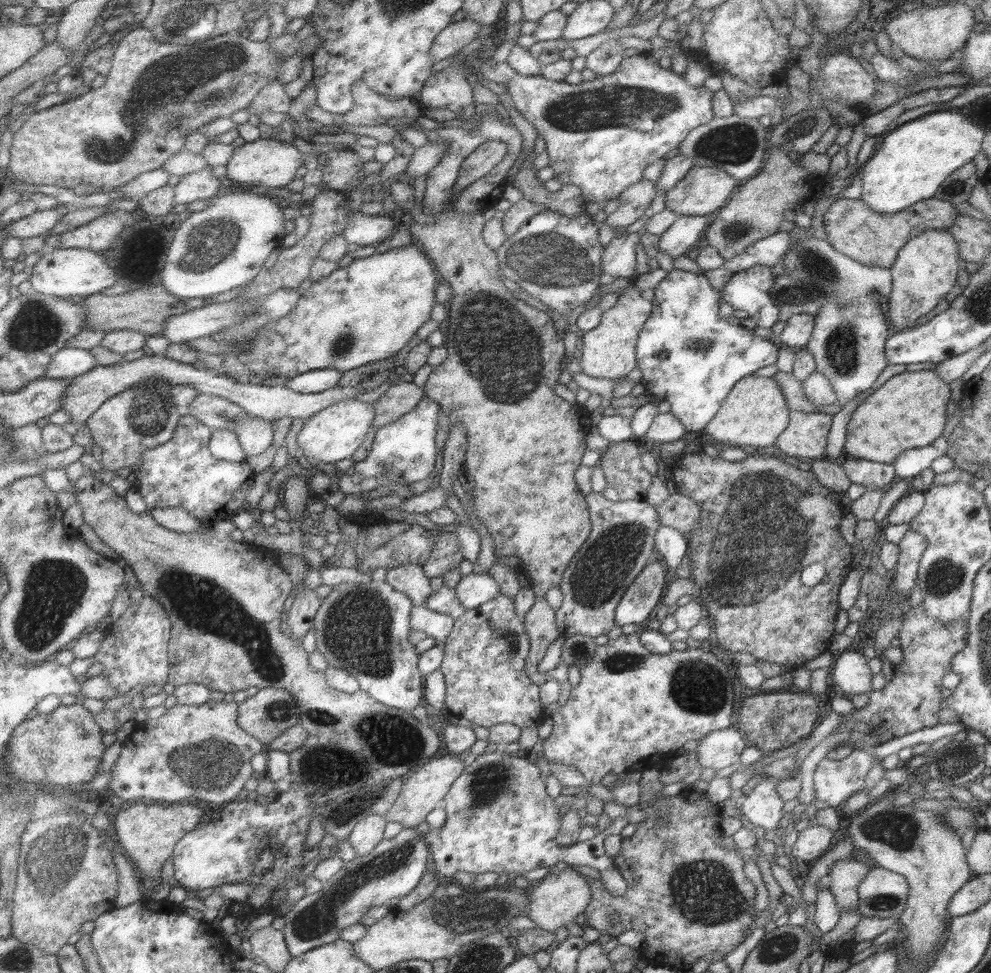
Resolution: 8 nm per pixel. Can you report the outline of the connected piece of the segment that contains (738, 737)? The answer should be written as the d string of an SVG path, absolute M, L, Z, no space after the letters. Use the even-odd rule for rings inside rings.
M733 726L713 730L701 738L694 752L697 753L699 766L719 771L724 767L739 763L739 756L745 749L745 736Z

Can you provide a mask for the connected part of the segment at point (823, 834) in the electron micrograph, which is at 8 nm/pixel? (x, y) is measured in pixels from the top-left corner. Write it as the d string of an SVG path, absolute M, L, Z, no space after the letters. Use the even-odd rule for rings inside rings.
M815 824L802 829L792 846L791 859L795 858L798 862L818 859L829 848L831 837L831 829L823 825Z

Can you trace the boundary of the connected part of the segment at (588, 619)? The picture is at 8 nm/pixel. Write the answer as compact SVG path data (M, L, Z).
M594 491L584 499L591 532L563 571L558 586L563 598L560 607L554 611L554 617L560 635L581 634L593 639L607 634L615 625L615 607L628 584L647 564L655 533L661 525L655 506L646 501L610 501Z

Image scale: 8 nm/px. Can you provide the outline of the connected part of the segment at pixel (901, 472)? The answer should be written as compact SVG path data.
M939 436L923 448L911 448L900 452L893 462L897 479L910 480L916 474L929 471L933 460L946 454L947 445L947 437Z

